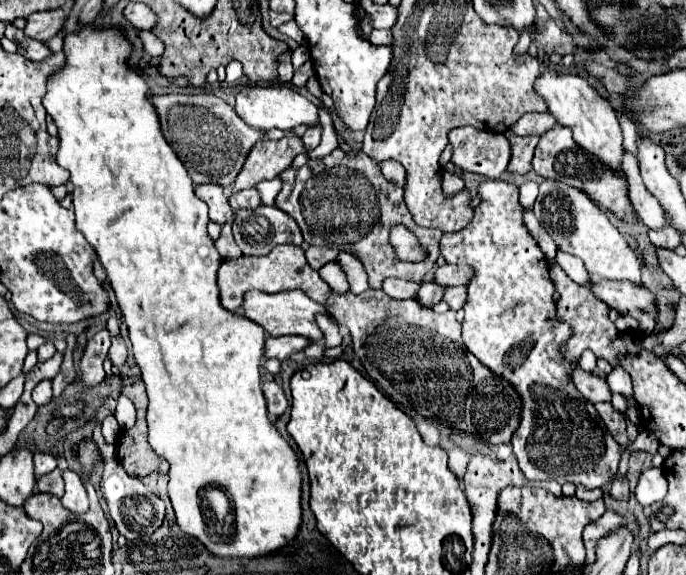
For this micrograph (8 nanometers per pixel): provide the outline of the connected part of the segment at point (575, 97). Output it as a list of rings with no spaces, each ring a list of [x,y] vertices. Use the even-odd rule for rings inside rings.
[[[545,69],[541,71],[541,79],[537,79],[537,91],[547,101],[549,111],[557,119],[557,123],[573,131],[573,139],[581,149],[585,149],[601,165],[605,165],[619,177],[625,175],[623,173],[625,147],[623,147],[623,133],[621,133],[617,113],[583,77],[573,75],[573,73]]]

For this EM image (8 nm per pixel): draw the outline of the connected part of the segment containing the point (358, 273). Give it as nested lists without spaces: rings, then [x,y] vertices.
[[[339,253],[337,257],[345,277],[347,277],[347,283],[349,283],[349,289],[353,293],[363,293],[365,289],[369,289],[367,285],[367,275],[365,275],[365,269],[361,265],[361,261],[357,257],[353,257],[351,253]]]

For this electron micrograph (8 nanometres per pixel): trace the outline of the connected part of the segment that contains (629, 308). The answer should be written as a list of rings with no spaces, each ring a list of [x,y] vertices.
[[[599,279],[589,283],[589,291],[605,301],[611,309],[617,309],[621,315],[631,315],[637,319],[637,331],[647,337],[653,333],[655,325],[655,301],[649,289],[633,287],[633,283],[609,283]]]

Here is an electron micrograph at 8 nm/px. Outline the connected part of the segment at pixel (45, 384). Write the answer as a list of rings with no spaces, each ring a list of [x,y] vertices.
[[[43,379],[43,381],[39,381],[37,385],[35,385],[35,389],[33,389],[33,401],[41,407],[41,405],[47,405],[49,401],[51,401],[51,381],[49,379]]]

